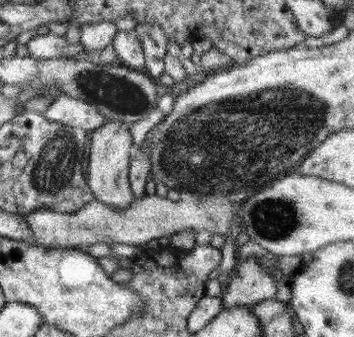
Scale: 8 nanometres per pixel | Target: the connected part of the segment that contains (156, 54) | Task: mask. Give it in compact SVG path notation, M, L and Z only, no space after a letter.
M144 22L135 26L135 33L140 40L145 56L145 66L153 79L158 79L164 72L164 56L168 40L162 28L154 22Z

